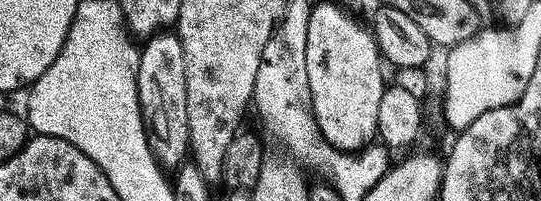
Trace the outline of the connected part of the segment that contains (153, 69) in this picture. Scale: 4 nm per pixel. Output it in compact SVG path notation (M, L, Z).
M161 33L145 42L139 61L138 91L151 151L165 172L174 173L187 162L192 148L185 50L177 34Z

